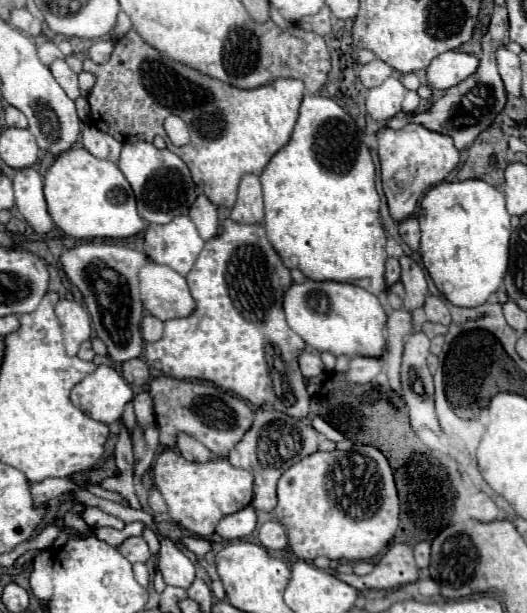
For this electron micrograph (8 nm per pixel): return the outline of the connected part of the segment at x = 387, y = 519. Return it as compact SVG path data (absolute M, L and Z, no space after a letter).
M353 446L347 452L333 450L333 452L315 452L311 456L305 456L303 460L299 460L297 464L293 464L281 476L279 486L277 486L277 496L279 496L279 502L277 502L277 508L275 508L273 516L287 528L291 552L299 560L305 560L305 562L313 562L317 556L327 556L329 560L351 560L351 562L355 562L355 560L369 560L369 558L377 556L389 544L389 540L393 538L393 534L395 534L395 530L399 526L399 500L397 500L397 488L395 488L395 482L393 482L393 472L389 468L387 458L375 446Z

